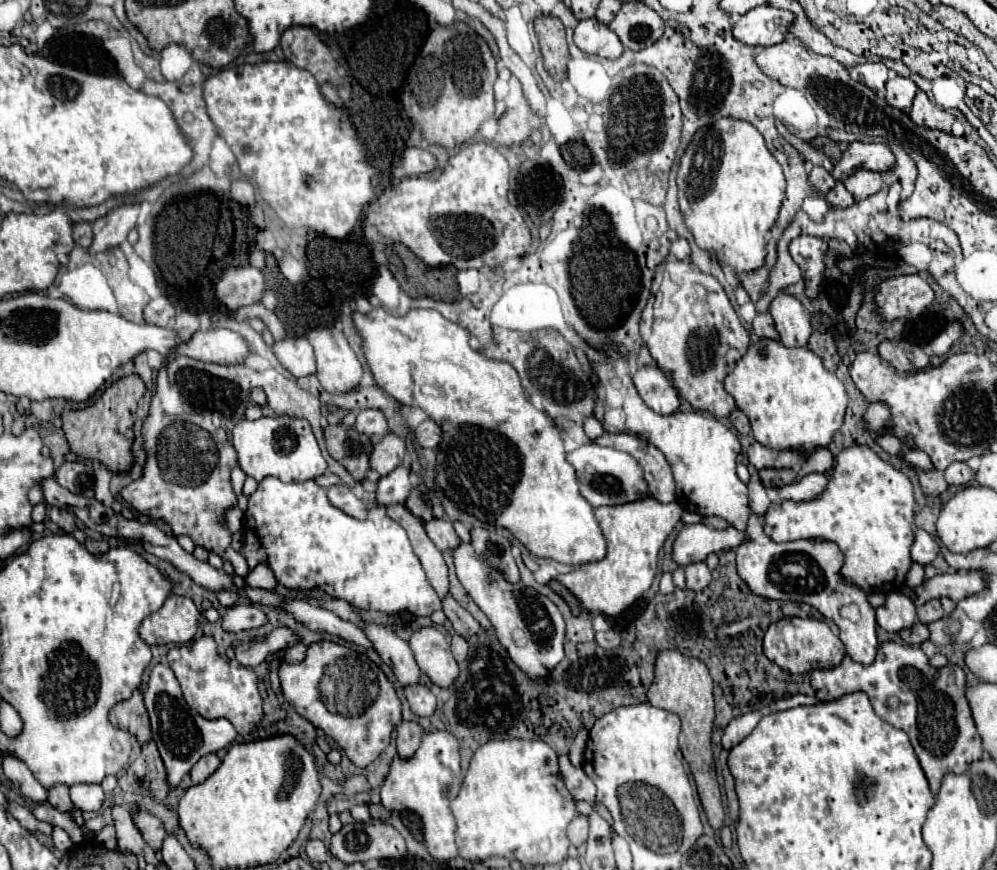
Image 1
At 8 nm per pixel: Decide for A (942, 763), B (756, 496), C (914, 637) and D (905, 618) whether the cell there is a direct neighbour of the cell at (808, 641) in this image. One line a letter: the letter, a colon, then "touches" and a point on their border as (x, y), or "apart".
A: touches (827, 668)
B: apart
C: apart
D: apart

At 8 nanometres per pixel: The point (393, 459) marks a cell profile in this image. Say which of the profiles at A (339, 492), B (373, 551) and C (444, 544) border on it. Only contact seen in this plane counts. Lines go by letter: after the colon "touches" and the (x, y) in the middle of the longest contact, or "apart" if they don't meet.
A: apart
B: apart
C: apart

